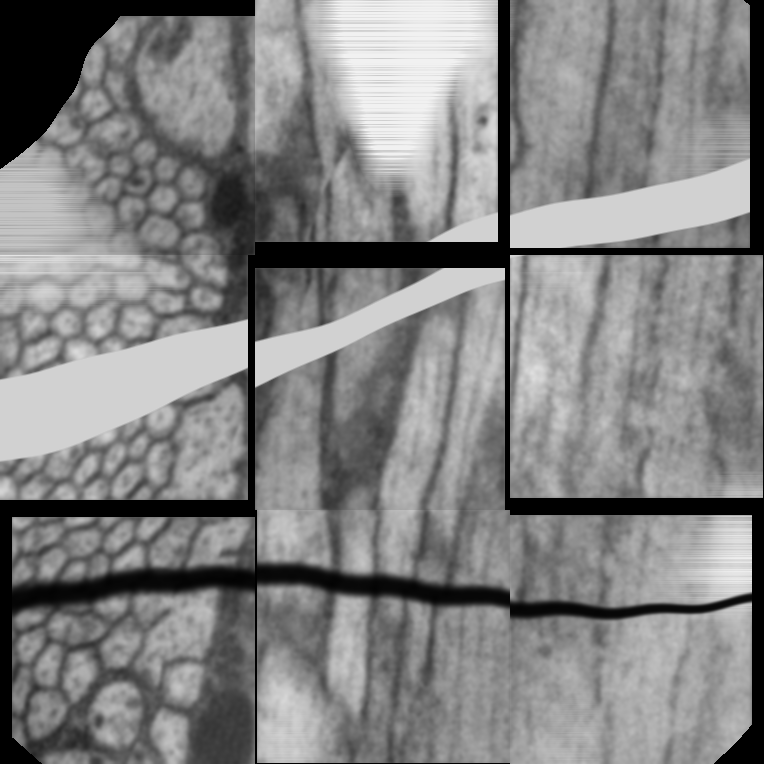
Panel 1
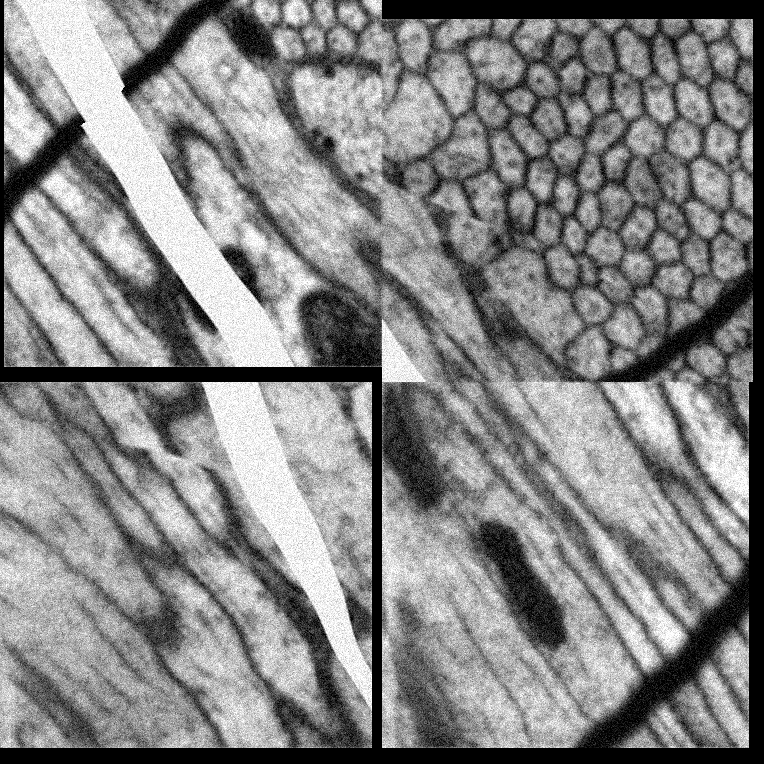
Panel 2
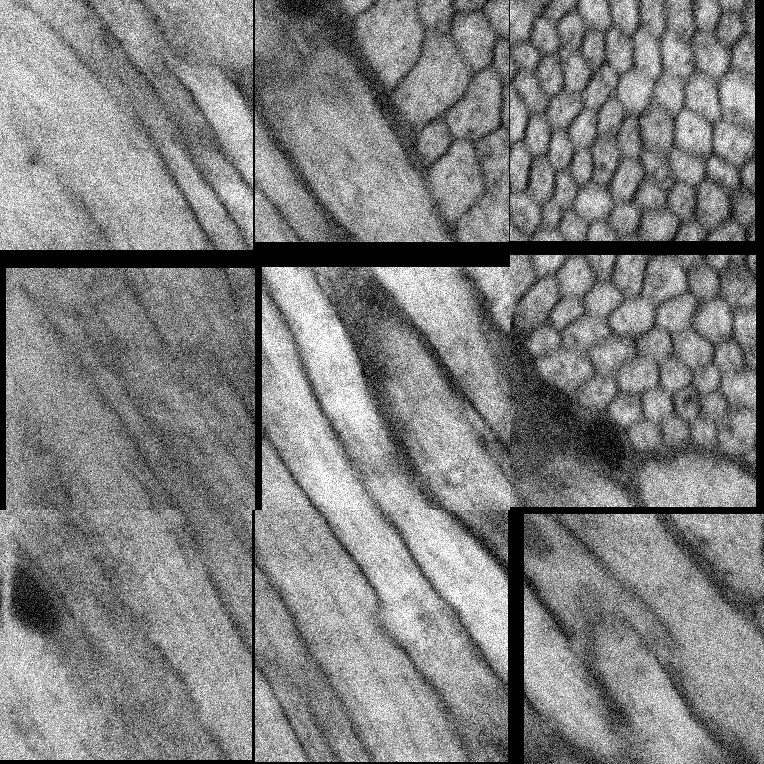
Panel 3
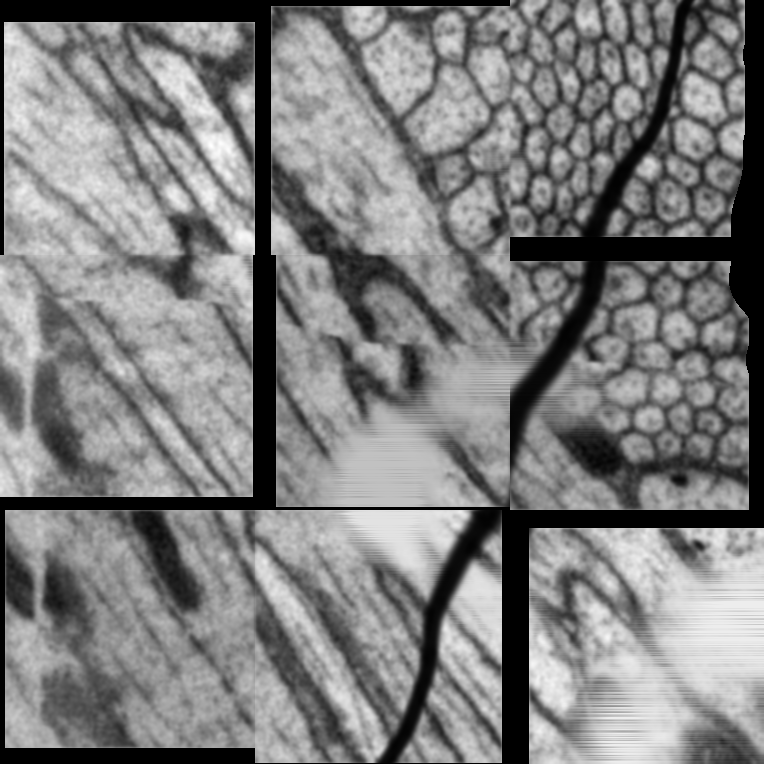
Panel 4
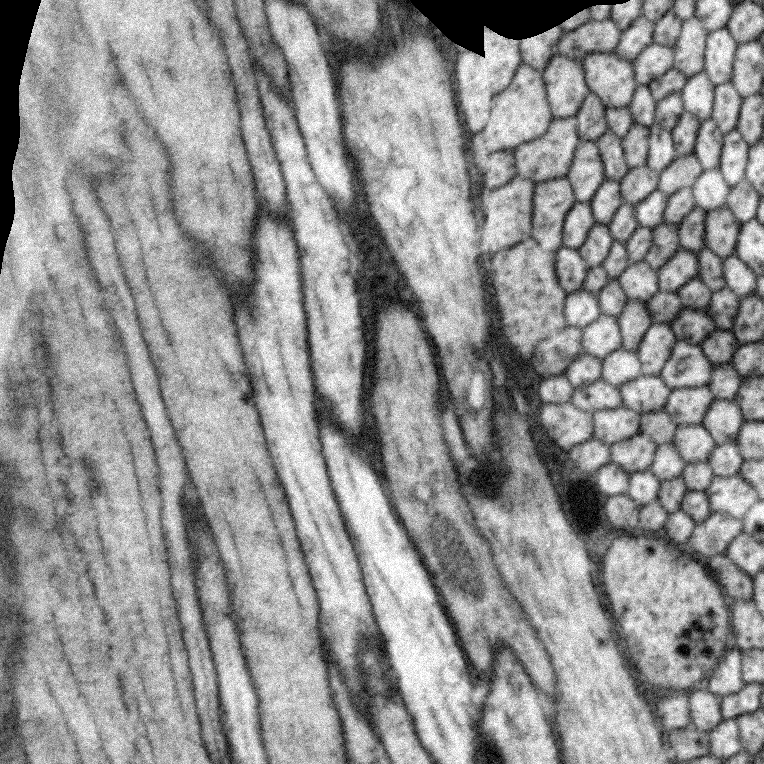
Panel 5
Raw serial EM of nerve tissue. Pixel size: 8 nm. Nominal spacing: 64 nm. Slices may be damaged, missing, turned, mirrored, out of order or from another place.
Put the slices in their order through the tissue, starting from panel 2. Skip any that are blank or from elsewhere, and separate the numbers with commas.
2, 4, 5, 3, 1

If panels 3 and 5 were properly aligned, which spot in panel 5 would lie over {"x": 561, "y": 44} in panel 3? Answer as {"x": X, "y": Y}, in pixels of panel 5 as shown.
{"x": 658, "y": 118}

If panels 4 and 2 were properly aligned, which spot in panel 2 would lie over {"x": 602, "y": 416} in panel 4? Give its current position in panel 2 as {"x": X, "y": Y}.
{"x": 255, "y": 3}

